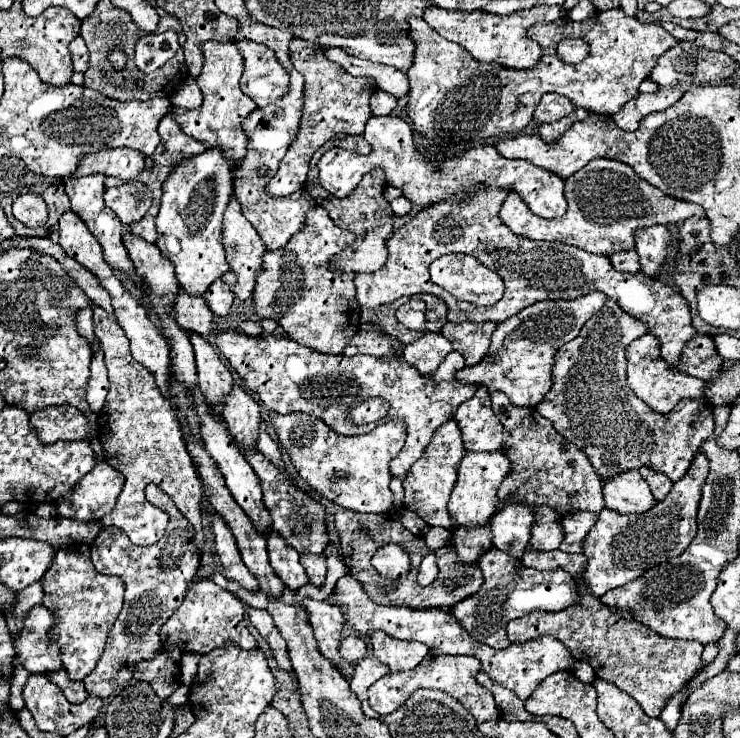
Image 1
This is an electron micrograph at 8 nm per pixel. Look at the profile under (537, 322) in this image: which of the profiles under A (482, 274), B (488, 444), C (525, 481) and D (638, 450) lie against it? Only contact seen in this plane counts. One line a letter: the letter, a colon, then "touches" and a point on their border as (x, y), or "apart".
A: apart
B: touches (485, 388)
C: touches (511, 401)
D: touches (561, 346)

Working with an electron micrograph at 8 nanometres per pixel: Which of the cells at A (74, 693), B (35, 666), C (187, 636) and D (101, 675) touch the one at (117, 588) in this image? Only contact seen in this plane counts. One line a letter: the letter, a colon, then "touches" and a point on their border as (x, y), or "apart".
A: touches (70, 677)
B: touches (50, 633)
C: apart
D: touches (119, 612)

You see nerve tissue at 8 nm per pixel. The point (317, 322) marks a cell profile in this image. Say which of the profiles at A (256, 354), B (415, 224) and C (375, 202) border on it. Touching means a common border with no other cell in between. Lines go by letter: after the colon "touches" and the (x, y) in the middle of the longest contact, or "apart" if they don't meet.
A: touches (310, 347)
B: touches (355, 295)
C: touches (338, 225)

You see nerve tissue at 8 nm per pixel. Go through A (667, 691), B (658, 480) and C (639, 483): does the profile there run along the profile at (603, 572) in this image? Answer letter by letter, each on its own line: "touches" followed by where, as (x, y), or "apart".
A: touches (583, 581)
B: touches (667, 493)
C: touches (631, 512)

